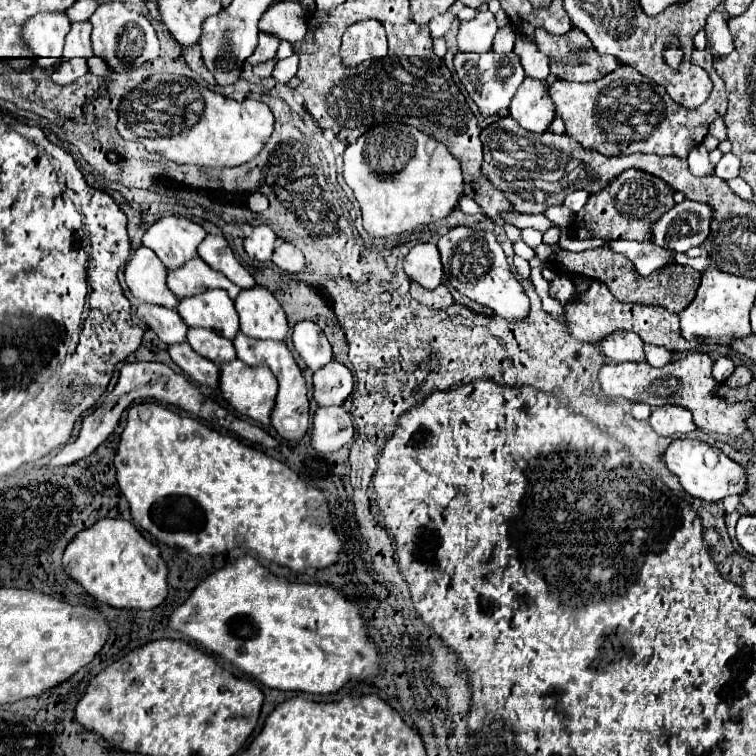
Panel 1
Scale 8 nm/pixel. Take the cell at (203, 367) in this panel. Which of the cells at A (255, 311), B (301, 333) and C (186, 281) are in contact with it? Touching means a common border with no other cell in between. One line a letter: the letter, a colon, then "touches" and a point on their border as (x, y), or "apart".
A: apart
B: apart
C: apart

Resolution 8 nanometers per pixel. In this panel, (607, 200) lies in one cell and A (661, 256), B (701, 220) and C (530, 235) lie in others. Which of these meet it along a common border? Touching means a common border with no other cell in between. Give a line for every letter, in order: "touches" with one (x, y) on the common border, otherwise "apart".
A: touches (630, 240)
B: touches (659, 219)
C: apart

